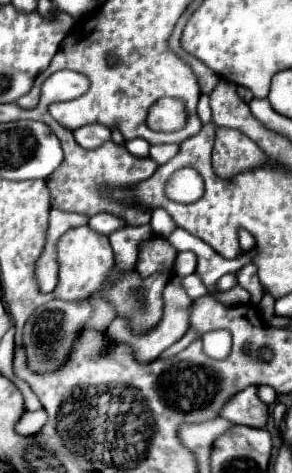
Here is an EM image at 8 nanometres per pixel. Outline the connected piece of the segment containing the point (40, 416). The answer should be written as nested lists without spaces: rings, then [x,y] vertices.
[[[43,409],[41,411],[33,411],[33,413],[25,411],[21,421],[19,421],[19,425],[17,425],[17,431],[21,435],[37,435],[43,429],[45,423],[47,423],[47,413]]]

